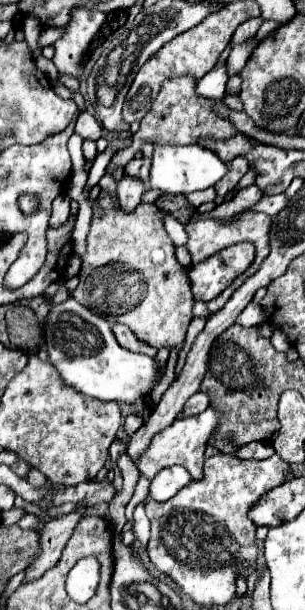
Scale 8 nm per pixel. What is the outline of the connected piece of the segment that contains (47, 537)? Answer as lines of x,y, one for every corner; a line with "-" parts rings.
76,510
76,512
70,512
70,514
56,516
46,524
44,532
40,534
44,554
38,560
32,562
32,568
28,570
24,582
40,578
48,568
52,568
60,560
60,554
62,554
68,538
72,536
74,528
80,524
82,518
84,518
84,514
80,510

